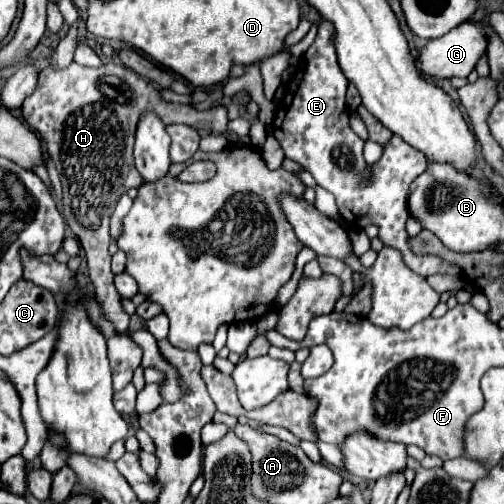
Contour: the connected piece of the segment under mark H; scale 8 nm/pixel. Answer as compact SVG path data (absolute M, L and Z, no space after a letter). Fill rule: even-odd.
M71 62L63 70L47 66L39 74L37 90L25 98L21 110L29 128L45 138L47 152L57 164L63 184L63 218L85 250L95 296L101 300L105 316L115 324L117 332L127 334L131 316L123 310L121 296L113 286L107 248L111 242L109 218L121 192L143 184L141 174L133 166L133 134L141 112L155 110L165 124L187 124L199 132L227 134L233 138L233 144L251 144L251 140L239 138L229 130L225 106L199 112L193 106L163 102L153 84L121 62L107 62L101 68L87 68L77 62Z

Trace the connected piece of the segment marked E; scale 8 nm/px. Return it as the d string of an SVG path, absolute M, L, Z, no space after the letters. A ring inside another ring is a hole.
M329 22L319 24L319 32L309 50L301 56L297 72L287 84L287 94L283 104L279 104L273 118L273 136L279 140L287 158L295 160L301 168L309 170L319 186L329 190L339 206L341 216L347 224L353 224L359 216L361 222L375 224L379 228L379 238L385 246L401 252L403 262L409 264L419 276L431 276L439 272L451 272L455 266L445 264L437 256L415 256L407 248L405 220L409 218L407 196L411 182L427 168L427 158L413 150L407 142L393 136L385 146L385 152L379 162L367 164L363 158L363 140L349 128L349 110L345 106L347 78L343 76L335 48L331 42L333 26ZM371 172L371 178L363 182L363 174Z

